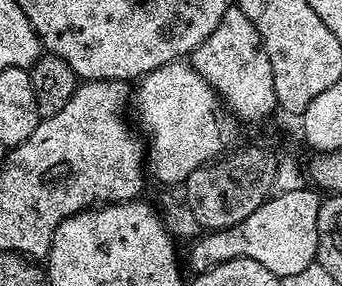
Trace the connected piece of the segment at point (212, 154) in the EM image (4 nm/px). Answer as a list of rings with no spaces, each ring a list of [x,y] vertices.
[[[188,62],[168,63],[142,75],[135,87],[135,107],[136,103],[137,119],[142,127],[140,130],[147,140],[147,167],[152,178],[154,175],[161,183],[184,184],[191,173],[221,159],[237,139],[238,120],[228,110],[223,109],[216,91],[211,85],[207,85],[207,81],[203,81],[203,77],[199,77],[197,70]]]

